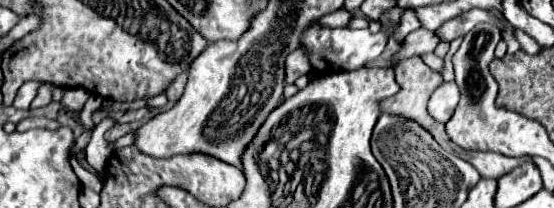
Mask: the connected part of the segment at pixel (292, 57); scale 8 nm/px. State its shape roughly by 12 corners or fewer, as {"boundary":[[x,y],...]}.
{"boundary":[[297,48],[287,56],[285,82],[293,84],[311,70],[309,54]]}

